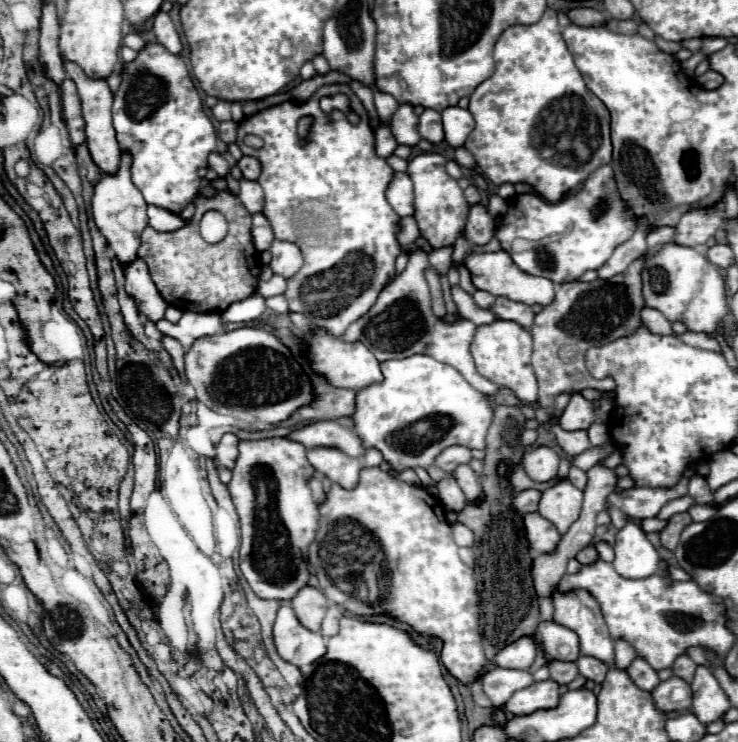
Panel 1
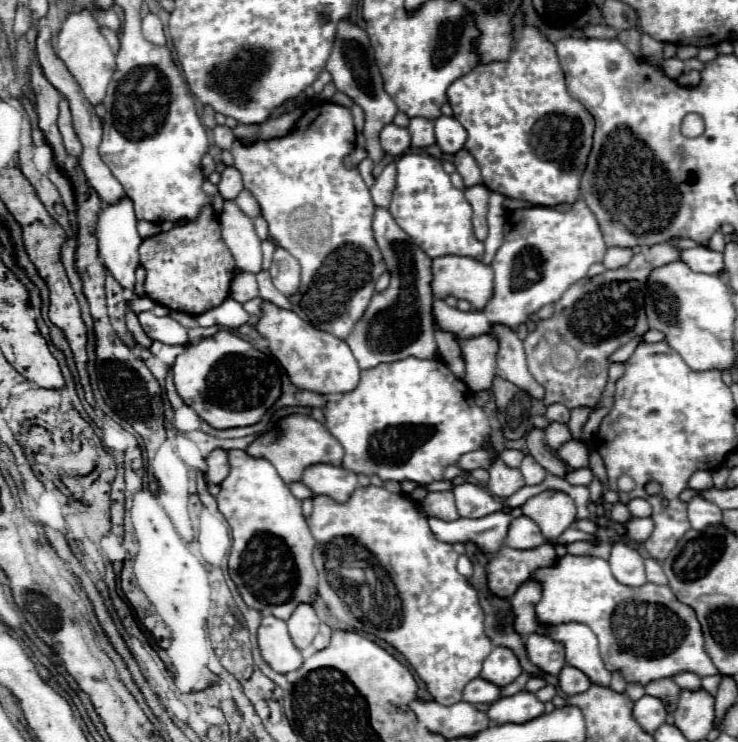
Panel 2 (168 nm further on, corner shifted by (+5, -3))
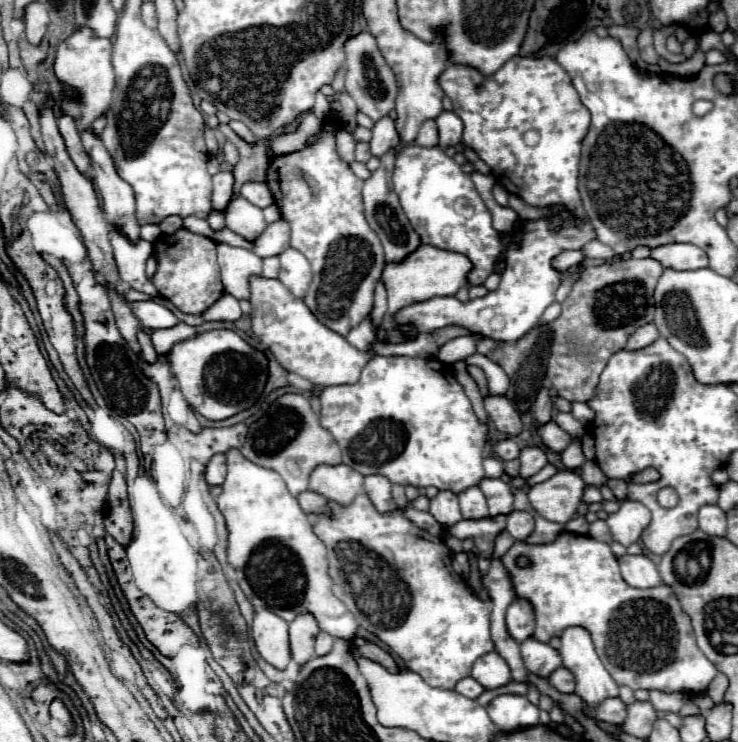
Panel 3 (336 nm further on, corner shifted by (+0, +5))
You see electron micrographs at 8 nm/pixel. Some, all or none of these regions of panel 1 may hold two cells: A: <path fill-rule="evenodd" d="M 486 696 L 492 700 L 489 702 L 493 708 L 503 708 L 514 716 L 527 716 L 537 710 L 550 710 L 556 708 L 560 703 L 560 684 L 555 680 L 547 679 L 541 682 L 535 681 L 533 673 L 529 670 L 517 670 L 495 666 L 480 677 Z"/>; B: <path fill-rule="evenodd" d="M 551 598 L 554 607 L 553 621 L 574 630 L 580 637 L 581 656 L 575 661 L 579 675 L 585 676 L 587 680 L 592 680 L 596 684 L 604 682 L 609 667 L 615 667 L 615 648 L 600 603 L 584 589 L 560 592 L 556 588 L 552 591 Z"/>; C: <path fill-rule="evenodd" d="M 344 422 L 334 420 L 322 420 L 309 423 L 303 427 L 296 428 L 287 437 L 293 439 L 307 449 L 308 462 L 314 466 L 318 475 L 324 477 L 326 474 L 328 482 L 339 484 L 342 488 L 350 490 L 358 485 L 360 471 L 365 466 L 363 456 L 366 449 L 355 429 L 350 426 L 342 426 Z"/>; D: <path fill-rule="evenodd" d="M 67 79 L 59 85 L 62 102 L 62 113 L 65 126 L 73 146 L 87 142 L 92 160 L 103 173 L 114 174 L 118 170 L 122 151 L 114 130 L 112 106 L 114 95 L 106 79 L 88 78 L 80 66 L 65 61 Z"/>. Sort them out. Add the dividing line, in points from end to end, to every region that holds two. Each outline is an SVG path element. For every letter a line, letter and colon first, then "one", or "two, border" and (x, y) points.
A: two, border (535, 681), (525, 688), (518, 689), (503, 707)
B: two, border (581, 655), (592, 655), (606, 662), (609, 666)
C: two, border (307, 449), (316, 445), (332, 446), (362, 460)
D: two, border (67, 77), (75, 85), (80, 100), (81, 113), (84, 120), (85, 141)

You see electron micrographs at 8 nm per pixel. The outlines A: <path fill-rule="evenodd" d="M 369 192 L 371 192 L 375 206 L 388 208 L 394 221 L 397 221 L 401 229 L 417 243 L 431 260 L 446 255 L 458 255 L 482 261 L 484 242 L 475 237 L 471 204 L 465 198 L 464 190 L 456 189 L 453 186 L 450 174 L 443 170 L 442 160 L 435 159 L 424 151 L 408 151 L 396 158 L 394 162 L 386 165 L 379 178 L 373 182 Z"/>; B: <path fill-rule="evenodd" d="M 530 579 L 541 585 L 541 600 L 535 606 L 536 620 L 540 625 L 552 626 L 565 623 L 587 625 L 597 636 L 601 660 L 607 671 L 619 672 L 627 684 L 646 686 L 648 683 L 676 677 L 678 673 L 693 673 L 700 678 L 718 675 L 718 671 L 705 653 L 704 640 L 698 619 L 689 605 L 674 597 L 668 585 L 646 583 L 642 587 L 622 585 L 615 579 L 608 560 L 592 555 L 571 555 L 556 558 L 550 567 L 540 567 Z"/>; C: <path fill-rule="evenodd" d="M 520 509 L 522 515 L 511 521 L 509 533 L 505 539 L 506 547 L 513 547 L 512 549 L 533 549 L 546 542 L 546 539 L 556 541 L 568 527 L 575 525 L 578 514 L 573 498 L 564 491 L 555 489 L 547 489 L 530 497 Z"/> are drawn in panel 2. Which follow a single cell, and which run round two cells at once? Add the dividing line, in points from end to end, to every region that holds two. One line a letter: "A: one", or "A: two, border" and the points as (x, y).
A: two, border (394, 162), (396, 176), (388, 208)
B: one
C: two, border (522, 514), (528, 516), (546, 538)

